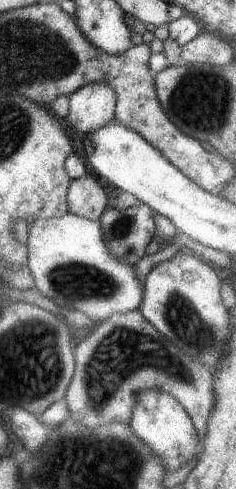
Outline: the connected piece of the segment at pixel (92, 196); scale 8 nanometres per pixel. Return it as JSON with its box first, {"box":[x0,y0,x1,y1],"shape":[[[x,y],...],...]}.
{"box":[67,173,109,221],"shape":[[[87,173],[70,183],[67,196],[69,212],[99,221],[100,215],[109,207],[108,196],[99,181]]]}

